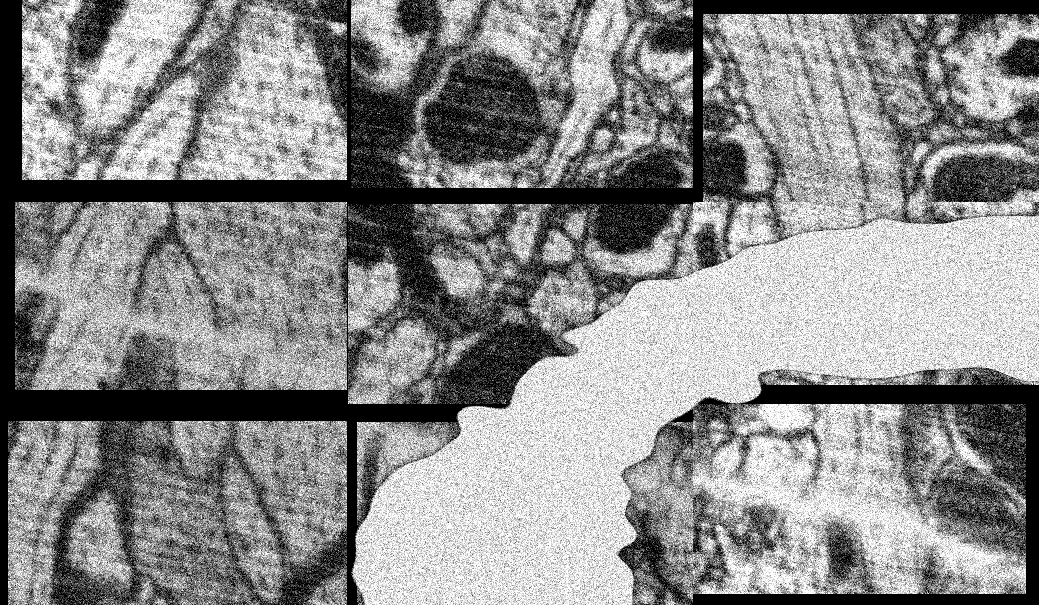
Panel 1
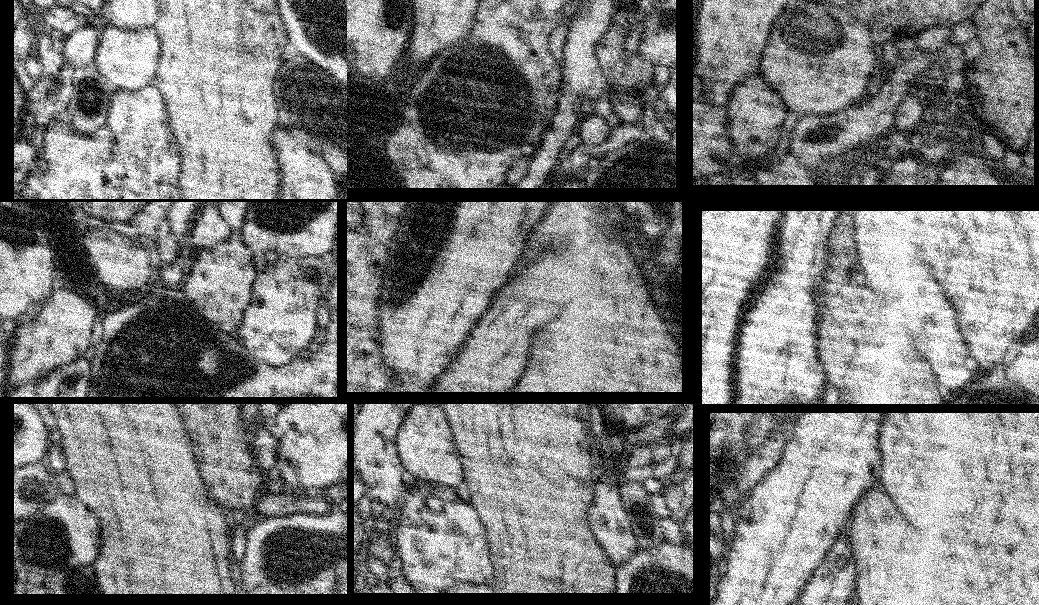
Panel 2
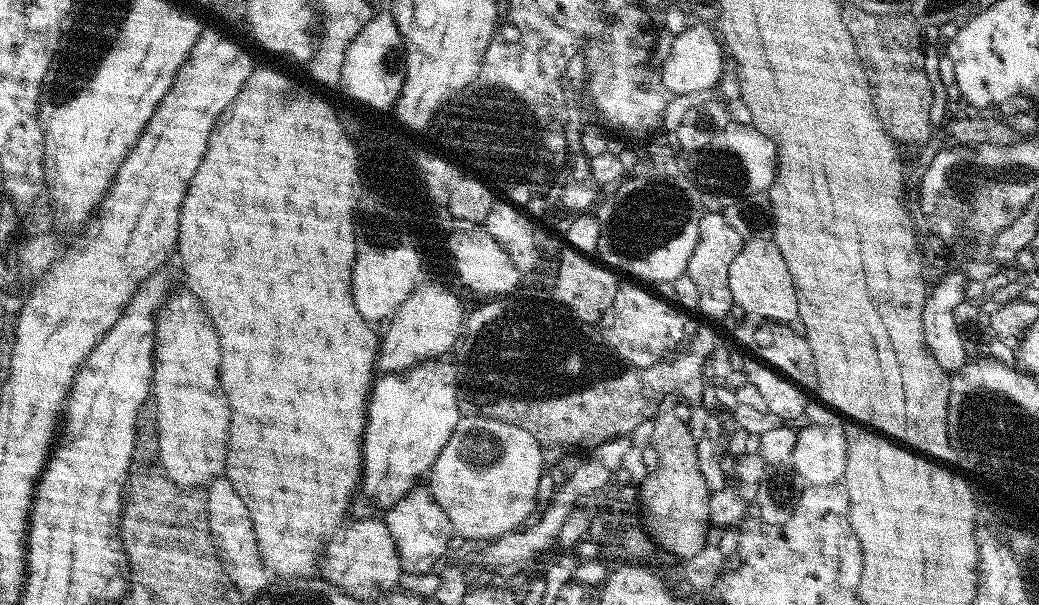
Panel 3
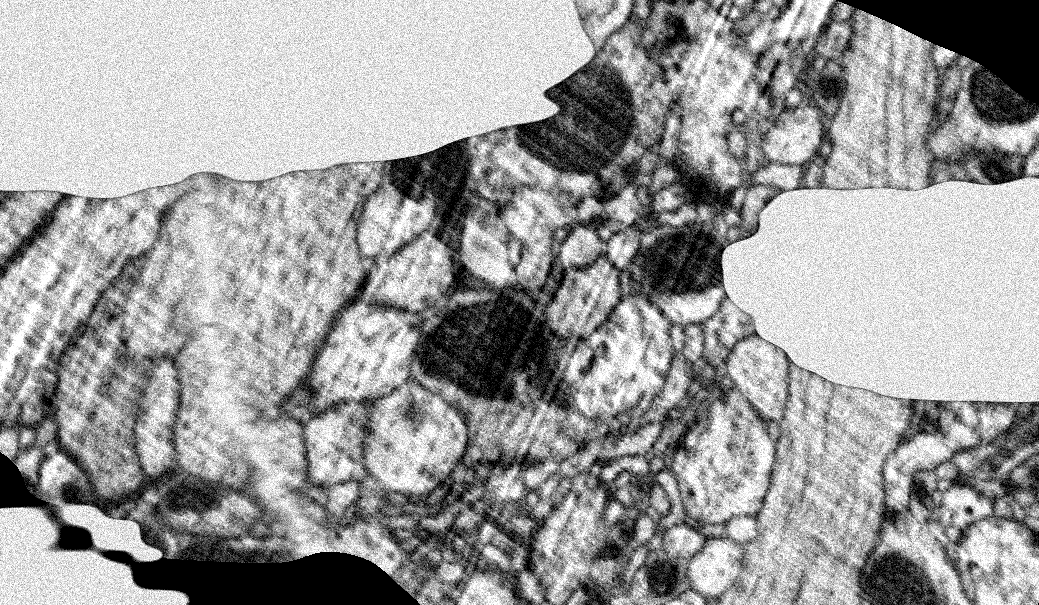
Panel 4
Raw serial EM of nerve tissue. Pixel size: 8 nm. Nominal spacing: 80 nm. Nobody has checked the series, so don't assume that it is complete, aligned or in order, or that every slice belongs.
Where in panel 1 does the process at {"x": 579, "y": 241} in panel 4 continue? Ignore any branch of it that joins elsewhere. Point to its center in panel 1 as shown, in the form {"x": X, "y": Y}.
{"x": 558, "y": 251}

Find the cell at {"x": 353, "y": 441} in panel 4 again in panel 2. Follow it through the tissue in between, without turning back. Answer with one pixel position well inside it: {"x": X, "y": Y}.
{"x": 754, "y": 114}

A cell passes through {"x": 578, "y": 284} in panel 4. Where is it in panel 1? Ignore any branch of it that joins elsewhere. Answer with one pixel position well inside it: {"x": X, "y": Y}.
{"x": 563, "y": 304}

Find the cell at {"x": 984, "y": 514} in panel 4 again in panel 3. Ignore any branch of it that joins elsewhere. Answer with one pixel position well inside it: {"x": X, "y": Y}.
{"x": 1010, "y": 324}

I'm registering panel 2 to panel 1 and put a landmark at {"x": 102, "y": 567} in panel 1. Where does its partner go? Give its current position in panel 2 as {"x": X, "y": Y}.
{"x": 786, "y": 365}

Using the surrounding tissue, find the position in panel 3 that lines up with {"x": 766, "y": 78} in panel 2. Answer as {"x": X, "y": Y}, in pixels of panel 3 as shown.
{"x": 427, "y": 505}

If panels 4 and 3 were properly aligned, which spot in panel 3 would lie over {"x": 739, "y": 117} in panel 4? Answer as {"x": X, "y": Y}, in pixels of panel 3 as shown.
{"x": 639, "y": 64}

